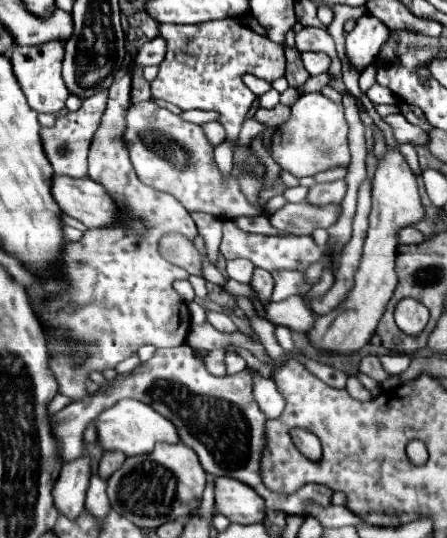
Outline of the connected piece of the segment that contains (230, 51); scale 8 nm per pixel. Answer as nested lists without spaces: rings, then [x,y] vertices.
[[[234,19],[212,20],[197,25],[161,25],[159,37],[167,43],[167,57],[151,83],[151,93],[177,105],[181,111],[203,109],[219,113],[227,139],[237,139],[253,105],[253,91],[241,81],[245,73],[275,81],[285,75],[285,51],[279,43],[253,33]]]

